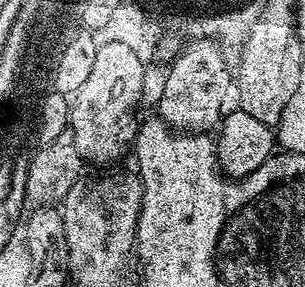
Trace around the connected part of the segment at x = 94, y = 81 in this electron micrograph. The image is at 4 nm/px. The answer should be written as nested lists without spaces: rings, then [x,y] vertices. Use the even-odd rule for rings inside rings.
[[[103,41],[97,47],[93,69],[69,105],[73,146],[83,161],[108,164],[135,143],[139,121],[134,116],[138,92],[144,88],[144,65],[137,52],[122,42]]]

